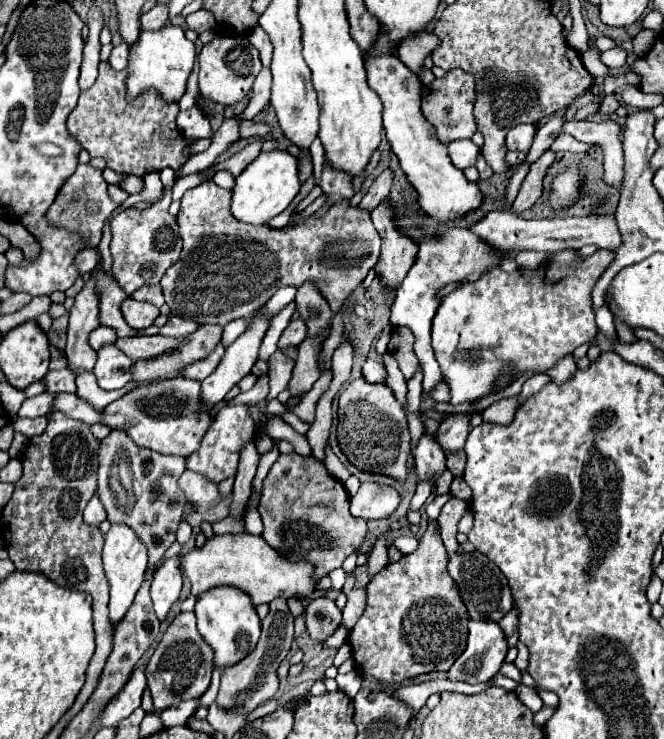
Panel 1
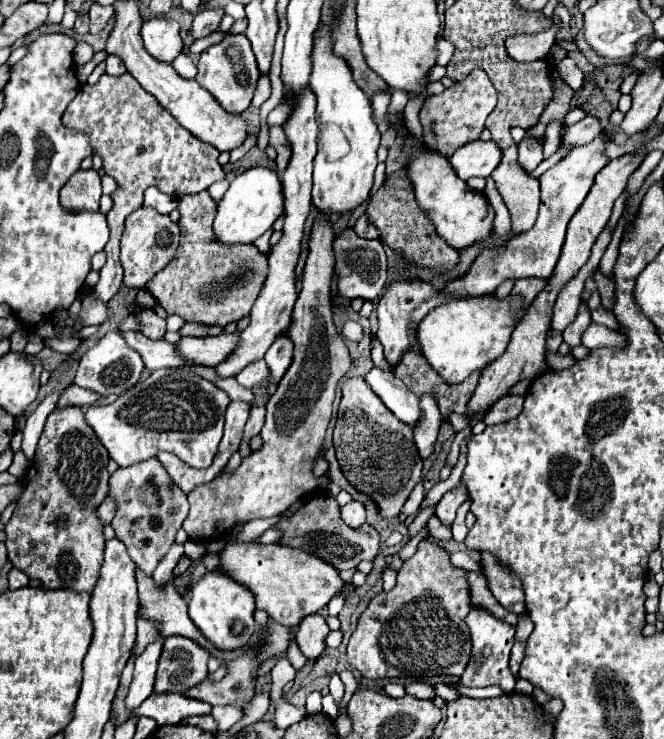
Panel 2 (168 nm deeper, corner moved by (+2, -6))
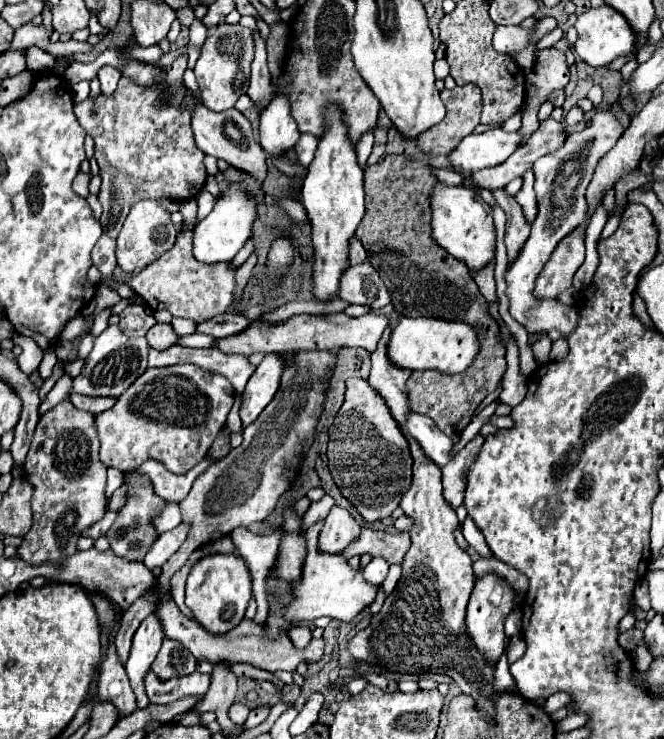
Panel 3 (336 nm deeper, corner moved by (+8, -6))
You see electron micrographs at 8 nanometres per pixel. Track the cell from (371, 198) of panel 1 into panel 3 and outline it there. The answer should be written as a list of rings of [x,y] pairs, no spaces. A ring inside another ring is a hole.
[[[353,237],[353,239],[351,239],[351,251],[349,251],[349,263],[351,263],[351,265],[359,265],[359,263],[363,263],[363,261],[367,261],[367,253],[365,253],[361,241],[357,241],[357,239]]]

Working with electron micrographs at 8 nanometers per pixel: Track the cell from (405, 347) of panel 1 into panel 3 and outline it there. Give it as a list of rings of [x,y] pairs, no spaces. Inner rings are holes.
[[[385,155],[383,161],[365,169],[365,217],[355,233],[363,243],[369,261],[385,281],[391,303],[399,315],[435,315],[443,321],[473,325],[479,335],[479,353],[461,375],[439,371],[413,371],[409,387],[409,405],[419,415],[429,415],[437,427],[459,437],[471,423],[481,401],[495,391],[507,363],[505,347],[499,343],[499,325],[489,315],[489,305],[479,293],[463,261],[437,245],[431,231],[431,193],[437,177],[423,161],[411,161],[403,155]]]

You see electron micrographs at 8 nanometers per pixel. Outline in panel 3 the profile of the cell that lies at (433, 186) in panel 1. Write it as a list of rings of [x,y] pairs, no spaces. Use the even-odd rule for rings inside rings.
[[[443,183],[435,185],[433,191],[433,237],[435,241],[451,253],[455,259],[465,261],[469,273],[479,273],[495,257],[495,225],[493,215],[487,213],[481,197],[467,187],[447,187]]]

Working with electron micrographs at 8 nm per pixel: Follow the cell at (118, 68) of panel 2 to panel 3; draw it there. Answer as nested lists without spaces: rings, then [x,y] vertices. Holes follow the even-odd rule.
[[[101,67],[97,73],[97,79],[101,83],[101,93],[103,95],[113,95],[113,91],[117,89],[117,81],[119,81],[121,73],[115,67]]]

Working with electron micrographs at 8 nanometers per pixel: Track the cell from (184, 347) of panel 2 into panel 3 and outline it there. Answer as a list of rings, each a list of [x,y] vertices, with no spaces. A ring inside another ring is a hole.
[[[329,313],[329,315],[295,315],[287,323],[279,325],[251,325],[245,329],[245,333],[225,337],[217,343],[217,347],[223,353],[241,353],[241,355],[253,355],[257,351],[263,353],[283,353],[283,351],[305,351],[305,349],[317,349],[317,351],[331,351],[337,353],[341,347],[363,347],[367,351],[375,351],[377,343],[387,329],[389,319],[385,315],[361,315],[361,317],[349,317],[345,313]]]

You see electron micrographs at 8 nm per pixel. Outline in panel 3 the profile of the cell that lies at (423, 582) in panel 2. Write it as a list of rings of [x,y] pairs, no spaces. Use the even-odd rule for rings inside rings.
[[[387,327],[387,331],[385,331],[385,335],[383,335],[383,339],[379,341],[379,347],[371,353],[371,375],[369,375],[369,385],[383,397],[383,401],[385,401],[385,405],[389,407],[389,411],[391,411],[391,415],[393,415],[393,419],[399,423],[399,427],[403,429],[403,433],[405,433],[405,437],[407,437],[407,441],[409,441],[409,449],[411,449],[411,457],[413,457],[413,483],[411,483],[411,487],[409,487],[409,491],[403,495],[403,501],[401,501],[401,509],[405,511],[405,515],[407,517],[411,517],[413,519],[413,525],[411,525],[411,529],[409,529],[409,535],[411,535],[411,549],[409,549],[409,553],[405,555],[405,561],[403,561],[403,575],[401,575],[401,579],[399,579],[399,583],[397,583],[397,587],[395,587],[395,591],[385,599],[385,603],[383,603],[383,607],[381,607],[381,611],[371,619],[371,623],[369,623],[369,627],[367,629],[363,629],[363,631],[359,631],[351,641],[349,641],[349,653],[351,653],[351,657],[357,661],[357,663],[371,663],[371,665],[375,665],[375,667],[379,667],[379,669],[383,669],[383,671],[391,671],[391,673],[407,673],[407,675],[421,675],[421,673],[443,673],[443,675],[449,675],[457,685],[459,685],[459,689],[465,693],[465,695],[469,695],[473,701],[475,701],[475,705],[477,705],[477,711],[479,711],[479,715],[487,715],[487,721],[489,721],[489,717],[493,717],[495,719],[495,715],[493,715],[493,701],[495,701],[495,697],[497,695],[501,695],[501,693],[519,693],[517,691],[517,685],[513,685],[511,689],[495,689],[493,687],[493,673],[495,673],[495,665],[489,665],[489,663],[485,663],[485,657],[481,655],[481,653],[477,653],[477,649],[475,649],[475,643],[473,643],[473,639],[469,639],[469,633],[465,631],[465,607],[467,607],[467,601],[469,601],[469,595],[471,595],[471,589],[473,589],[473,585],[475,585],[475,573],[473,573],[473,559],[467,555],[467,551],[463,551],[463,549],[459,549],[459,545],[457,545],[457,541],[455,541],[455,531],[459,529],[459,519],[457,519],[457,515],[455,515],[455,509],[451,507],[451,505],[447,505],[447,501],[443,499],[443,485],[441,485],[441,469],[421,451],[421,447],[417,447],[417,441],[415,439],[409,439],[409,433],[405,431],[405,415],[409,415],[409,403],[407,403],[407,379],[409,379],[409,371],[407,369],[397,369],[397,367],[393,367],[391,363],[389,363],[389,359],[387,359],[387,341],[389,341],[389,335],[391,335],[391,329],[393,327]]]

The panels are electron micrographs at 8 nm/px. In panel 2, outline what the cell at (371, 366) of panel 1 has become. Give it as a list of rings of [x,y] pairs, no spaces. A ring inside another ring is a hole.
[[[373,367],[365,381],[369,387],[379,395],[379,399],[393,411],[395,417],[399,417],[403,423],[413,425],[419,417],[419,397],[415,397],[407,387],[403,387],[403,381],[397,379],[391,371],[381,371],[379,367]]]

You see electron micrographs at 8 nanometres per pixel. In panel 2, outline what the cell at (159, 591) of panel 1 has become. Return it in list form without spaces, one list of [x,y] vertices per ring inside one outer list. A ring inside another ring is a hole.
[[[173,545],[173,547],[169,549],[169,553],[163,557],[163,561],[157,565],[157,569],[153,571],[153,581],[155,581],[159,587],[165,587],[167,583],[173,581],[173,569],[175,569],[175,565],[179,563],[181,555],[183,555],[183,547]]]

